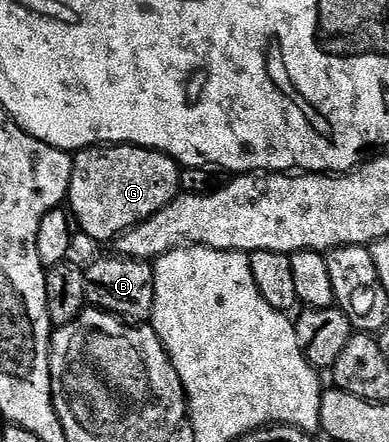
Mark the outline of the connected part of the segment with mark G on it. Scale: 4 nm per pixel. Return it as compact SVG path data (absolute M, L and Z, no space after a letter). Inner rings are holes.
M104 144L74 155L66 201L78 229L80 226L89 237L110 243L126 230L161 212L180 190L181 167L174 158L143 146Z

